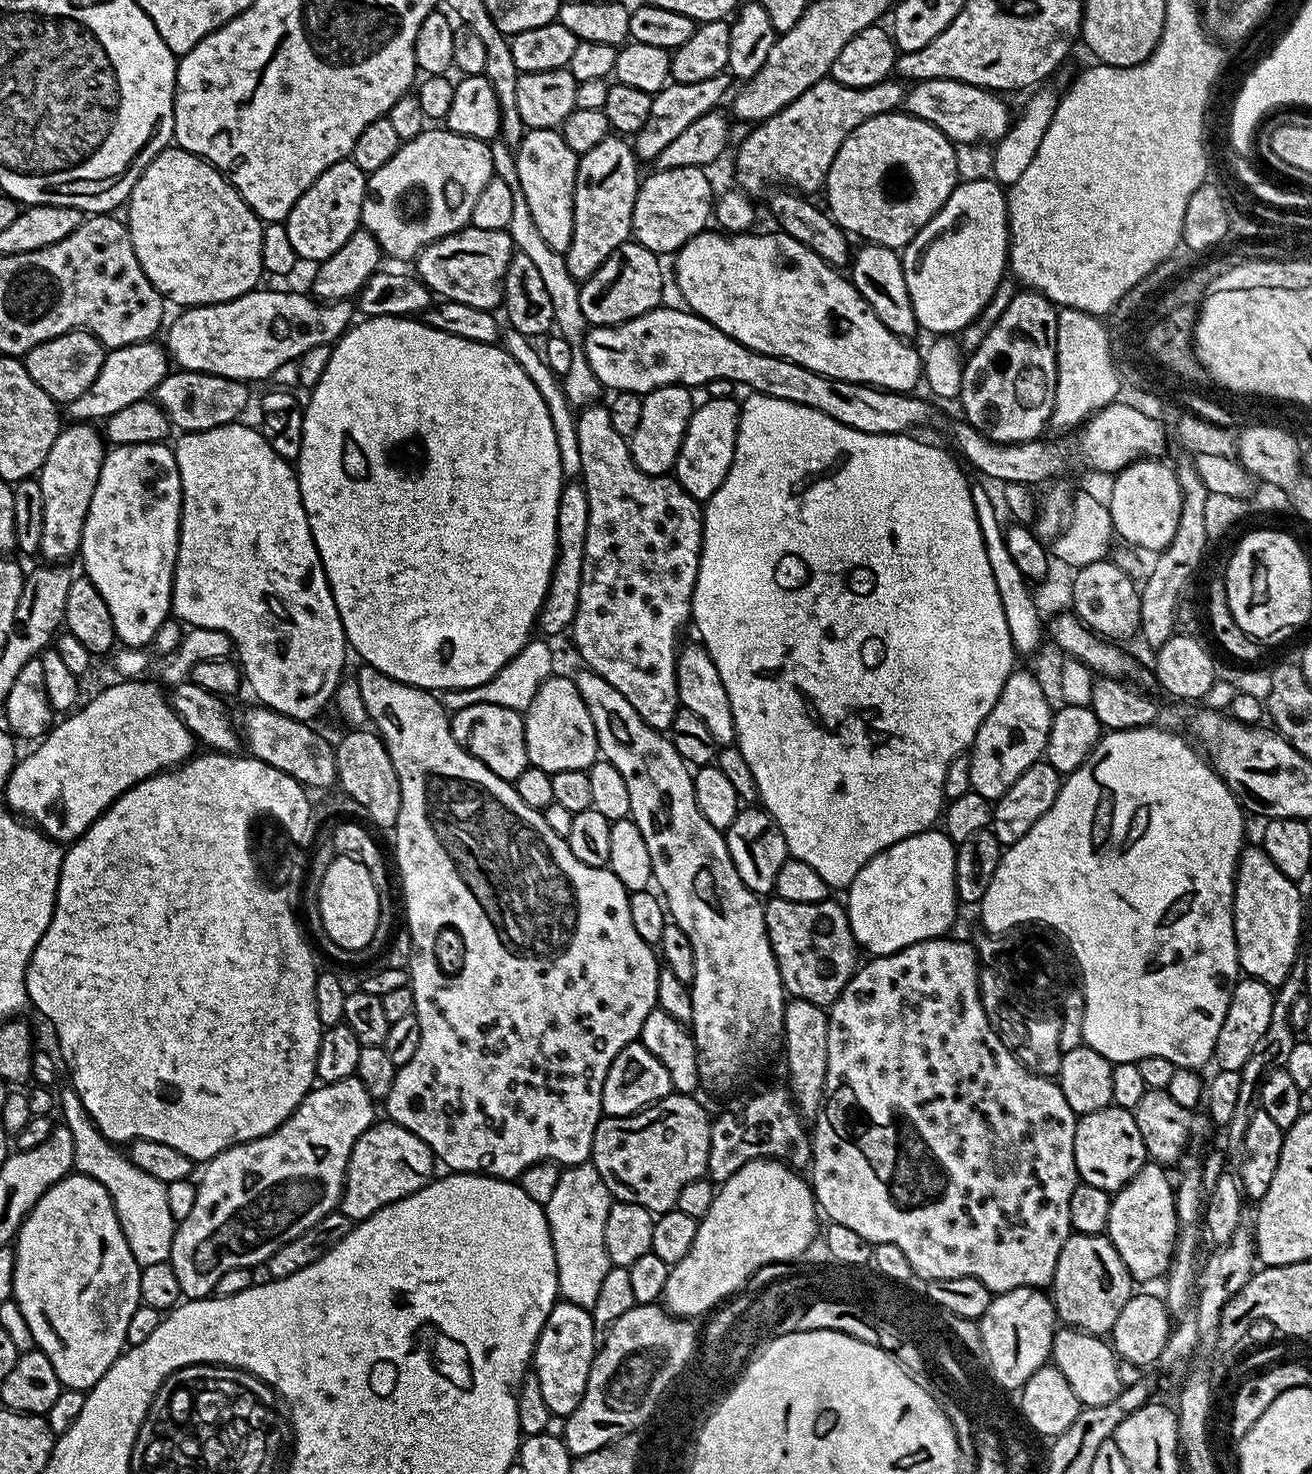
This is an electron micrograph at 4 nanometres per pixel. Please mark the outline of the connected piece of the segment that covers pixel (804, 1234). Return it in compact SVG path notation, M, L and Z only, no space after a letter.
M776 1158L747 1160L729 1180L719 1185L720 1193L711 1197L708 1212L699 1217L694 1242L686 1258L668 1269L662 1304L674 1315L700 1316L715 1304L723 1305L735 1296L762 1266L799 1261L796 1259L811 1246L816 1236L818 1205L809 1181L791 1171L795 1172L787 1163Z

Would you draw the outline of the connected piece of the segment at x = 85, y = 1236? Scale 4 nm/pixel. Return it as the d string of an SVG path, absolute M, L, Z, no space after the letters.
M79 1174L63 1176L57 1184L50 1185L42 1194L42 1198L38 1198L36 1205L28 1211L24 1221L20 1223L20 1230L14 1237L14 1259L12 1265L14 1266L12 1300L14 1304L20 1307L17 1308L18 1314L23 1318L24 1325L28 1327L28 1332L32 1336L32 1344L39 1351L44 1352L46 1358L50 1358L50 1366L54 1366L54 1374L58 1374L63 1387L81 1390L94 1387L102 1378L102 1374L106 1374L106 1370L110 1370L113 1362L120 1357L120 1353L125 1351L126 1345L129 1343L128 1327L132 1324L132 1315L135 1314L136 1307L141 1307L142 1304L140 1299L140 1270L142 1266L134 1258L134 1254L122 1234L122 1226L118 1222L108 1191L94 1178Z

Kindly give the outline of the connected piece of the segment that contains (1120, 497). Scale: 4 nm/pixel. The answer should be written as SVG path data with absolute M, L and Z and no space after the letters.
M1159 459L1136 460L1129 468L1115 473L1114 496L1108 505L1112 515L1115 535L1125 545L1137 549L1149 548L1152 554L1160 552L1174 538L1178 527L1183 498L1180 494L1176 473Z

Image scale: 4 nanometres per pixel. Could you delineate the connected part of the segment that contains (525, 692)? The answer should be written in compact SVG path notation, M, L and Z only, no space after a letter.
M544 638L536 639L529 639L527 646L518 654L514 654L514 658L510 658L510 662L506 666L502 666L502 670L498 670L498 674L494 674L494 678L490 678L490 682L482 682L482 686L473 688L447 689L442 696L445 712L451 714L475 704L506 706L521 714L527 712L530 702L534 700L534 694L538 694L542 682L546 682L554 675L555 668L552 667L556 664L555 658L552 657L552 648L548 645L551 643Z

